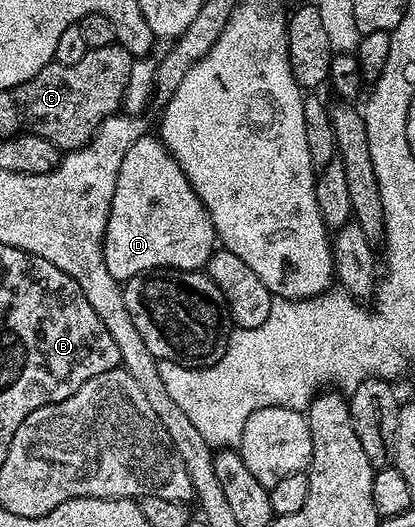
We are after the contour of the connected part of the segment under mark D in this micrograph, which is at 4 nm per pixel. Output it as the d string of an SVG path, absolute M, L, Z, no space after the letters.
M148 134L137 138L129 150L125 150L125 162L117 174L113 202L107 219L107 233L103 235L103 257L109 274L120 282L135 276L165 268L178 268L180 272L206 269L207 260L216 251L217 237L201 198L185 178L181 166L171 156L162 140Z

